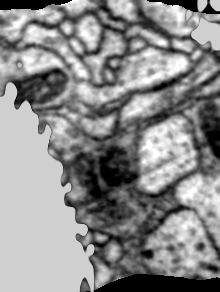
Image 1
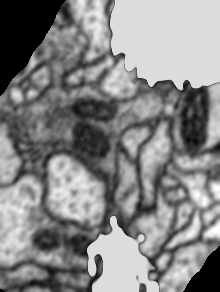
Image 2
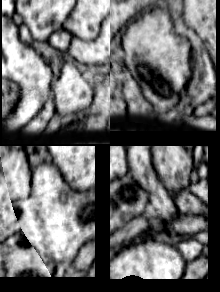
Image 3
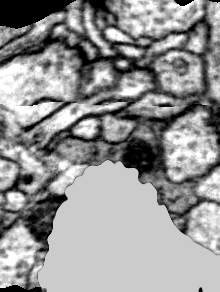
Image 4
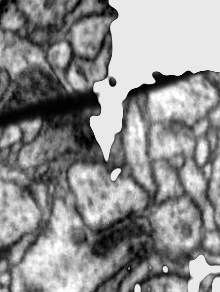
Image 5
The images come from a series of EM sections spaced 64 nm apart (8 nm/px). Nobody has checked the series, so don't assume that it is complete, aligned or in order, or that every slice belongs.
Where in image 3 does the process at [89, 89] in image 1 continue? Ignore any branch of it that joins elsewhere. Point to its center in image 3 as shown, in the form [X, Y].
[172, 164]

